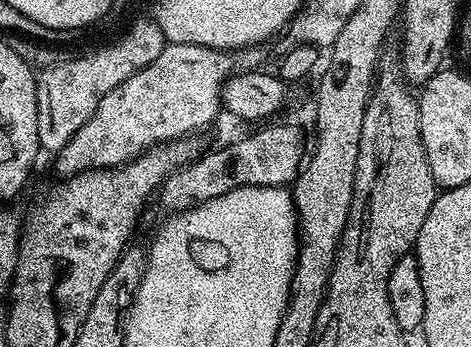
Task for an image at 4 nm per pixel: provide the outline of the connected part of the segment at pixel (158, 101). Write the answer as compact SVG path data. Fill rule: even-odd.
M182 43L164 44L161 55L149 63L141 71L129 75L125 83L113 87L109 95L97 103L97 111L69 139L69 143L54 154L55 169L60 178L72 177L75 173L83 173L87 169L112 169L114 165L123 165L140 153L161 145L164 141L174 141L177 137L194 134L194 129L203 129L218 113L221 113L223 87L228 77L236 72L237 65L226 49L210 49L204 45L185 45Z

